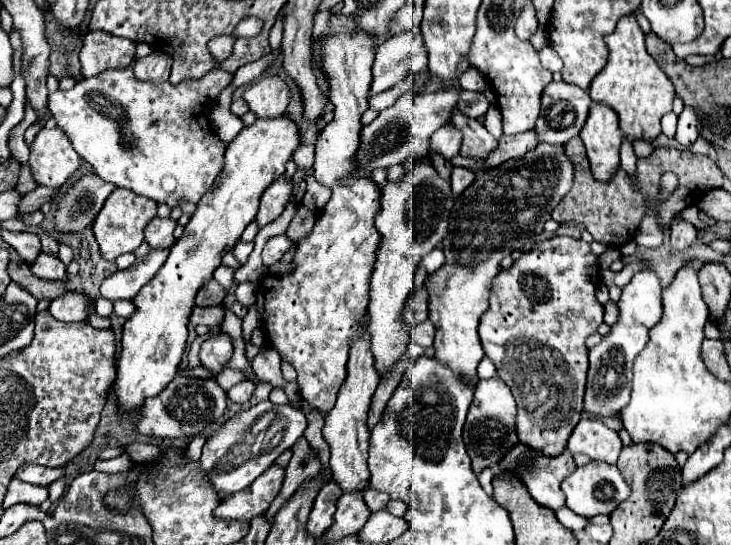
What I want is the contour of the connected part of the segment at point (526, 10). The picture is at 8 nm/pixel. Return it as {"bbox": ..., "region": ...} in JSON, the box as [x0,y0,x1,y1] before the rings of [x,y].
{"bbox":[516,2,538,40],"region":[[[528,2],[524,8],[522,8],[522,14],[516,22],[516,34],[522,38],[522,40],[528,40],[538,28],[538,18],[536,18],[536,8],[532,2]]]}

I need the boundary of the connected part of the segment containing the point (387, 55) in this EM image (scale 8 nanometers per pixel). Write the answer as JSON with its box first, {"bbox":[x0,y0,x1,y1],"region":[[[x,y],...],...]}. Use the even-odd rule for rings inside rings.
{"bbox":[370,32,428,94],"region":[[[414,32],[396,34],[394,38],[386,40],[376,52],[376,60],[372,66],[374,80],[370,86],[370,94],[384,92],[402,82],[406,76],[426,70],[426,66],[428,58],[422,34]]]}

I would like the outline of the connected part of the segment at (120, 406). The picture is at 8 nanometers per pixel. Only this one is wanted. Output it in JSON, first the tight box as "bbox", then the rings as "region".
{"bbox":[112,114,300,420],"region":[[[282,114],[282,118],[256,118],[256,122],[252,126],[244,126],[240,130],[240,134],[228,144],[224,170],[214,180],[212,190],[206,196],[202,196],[202,200],[198,202],[194,216],[190,218],[188,226],[184,228],[184,236],[170,248],[170,256],[164,262],[162,270],[158,270],[158,274],[148,282],[148,286],[144,286],[140,290],[140,294],[132,300],[136,304],[136,312],[124,324],[122,352],[120,352],[118,366],[116,366],[116,380],[112,384],[112,392],[116,396],[116,416],[120,420],[126,418],[128,412],[140,410],[146,398],[158,396],[160,390],[166,388],[172,382],[172,378],[176,376],[180,358],[186,350],[186,338],[188,338],[186,324],[188,324],[188,316],[194,306],[194,296],[196,296],[198,288],[212,278],[212,272],[218,268],[222,254],[238,242],[244,228],[256,218],[260,196],[276,178],[280,178],[284,174],[286,162],[292,158],[292,154],[298,146],[300,146],[300,130],[298,130],[296,122],[292,122],[286,114]]]}

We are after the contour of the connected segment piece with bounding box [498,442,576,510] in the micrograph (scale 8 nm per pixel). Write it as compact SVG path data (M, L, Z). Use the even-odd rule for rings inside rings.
M518 442L518 444L516 444L514 448L510 448L510 452L502 458L502 462L498 464L498 468L500 468L500 472L510 472L510 474L514 474L516 478L520 478L520 482L528 488L530 496L532 496L538 504L542 504L542 506L546 506L546 508L550 508L550 510L558 510L560 506L564 506L564 494L562 494L562 490L560 490L560 482L574 472L576 464L574 464L574 460L572 460L572 454L568 454L568 452L562 452L562 454L558 454L558 456L544 456L542 452L530 448L530 446L526 446L526 444L522 444L522 442Z

